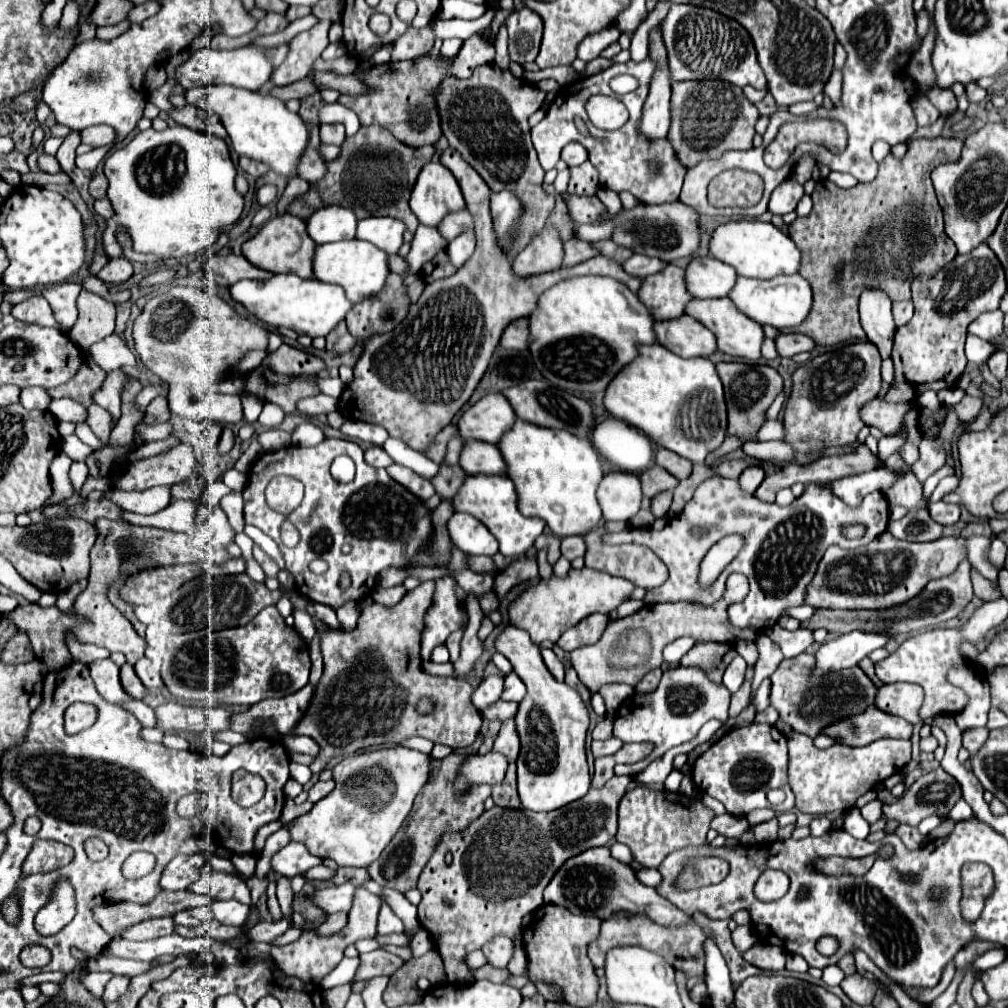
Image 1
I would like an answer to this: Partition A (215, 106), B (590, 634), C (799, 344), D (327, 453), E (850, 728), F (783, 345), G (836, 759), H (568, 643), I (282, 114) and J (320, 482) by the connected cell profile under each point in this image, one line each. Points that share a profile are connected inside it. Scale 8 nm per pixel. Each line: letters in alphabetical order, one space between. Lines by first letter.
A I
B H
C F
D J
E
G

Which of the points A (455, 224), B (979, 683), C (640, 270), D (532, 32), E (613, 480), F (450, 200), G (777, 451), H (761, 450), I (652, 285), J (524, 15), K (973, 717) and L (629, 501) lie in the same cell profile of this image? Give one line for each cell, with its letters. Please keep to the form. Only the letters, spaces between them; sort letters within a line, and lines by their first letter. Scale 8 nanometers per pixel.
A
B K
C
D J
E L
F
G H
I

